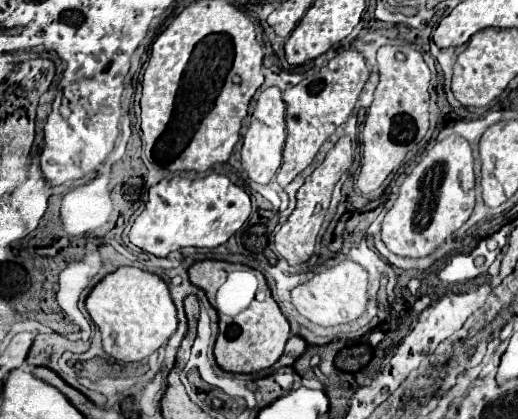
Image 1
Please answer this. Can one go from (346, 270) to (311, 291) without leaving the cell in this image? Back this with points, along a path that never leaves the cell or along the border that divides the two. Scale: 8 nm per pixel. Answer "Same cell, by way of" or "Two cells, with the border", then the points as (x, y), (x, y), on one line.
Same cell, by way of (328, 285)

